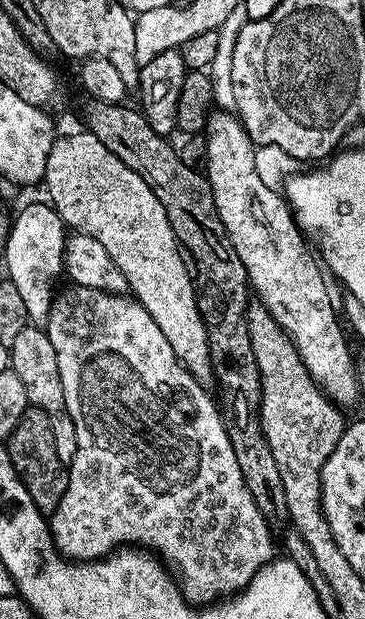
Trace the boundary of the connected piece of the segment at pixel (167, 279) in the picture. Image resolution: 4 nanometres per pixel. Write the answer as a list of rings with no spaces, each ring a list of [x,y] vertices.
[[[88,131],[69,133],[66,137],[58,136],[51,147],[51,155],[47,155],[45,180],[43,188],[49,192],[48,204],[53,206],[70,230],[91,235],[103,247],[107,247],[107,255],[111,255],[119,271],[127,279],[132,296],[155,319],[159,331],[163,331],[167,343],[171,343],[171,351],[185,364],[185,369],[196,381],[209,383],[213,381],[213,364],[207,343],[207,327],[199,315],[197,306],[197,290],[195,277],[183,256],[183,250],[177,243],[177,236],[167,219],[167,211],[163,211],[163,203],[155,199],[155,191],[116,157],[95,135]]]

